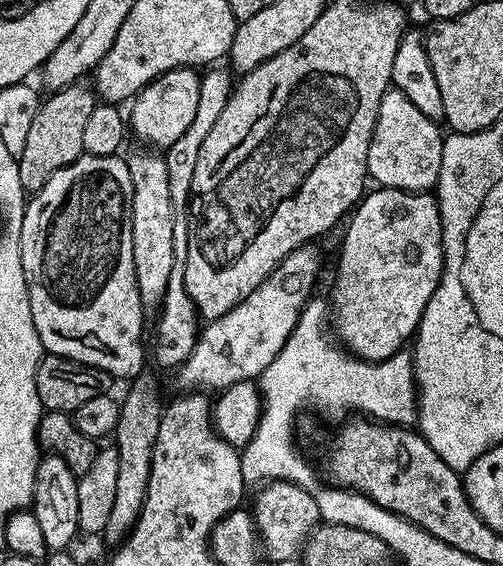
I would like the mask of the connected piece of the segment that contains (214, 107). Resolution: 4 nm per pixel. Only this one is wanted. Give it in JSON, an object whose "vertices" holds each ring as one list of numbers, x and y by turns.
{"vertices":[[220,65,205,70,200,76,198,113,194,113,194,121,190,121,190,129,186,129,186,133,182,133,182,137,178,137,178,141,174,141,174,145,170,145,164,155,166,173,170,173,170,201,174,201,174,269,170,273,170,285,166,288,166,301,158,315,160,324,156,327,156,359,164,367,173,367,173,369,183,367,196,344,198,312,192,303,192,298,186,293,184,284,194,165,198,165,198,152,202,149,202,141,206,141,206,133,214,129,214,121,218,121,222,109,226,109,228,98,231,97,233,90,234,75,231,70,223,71]]}

